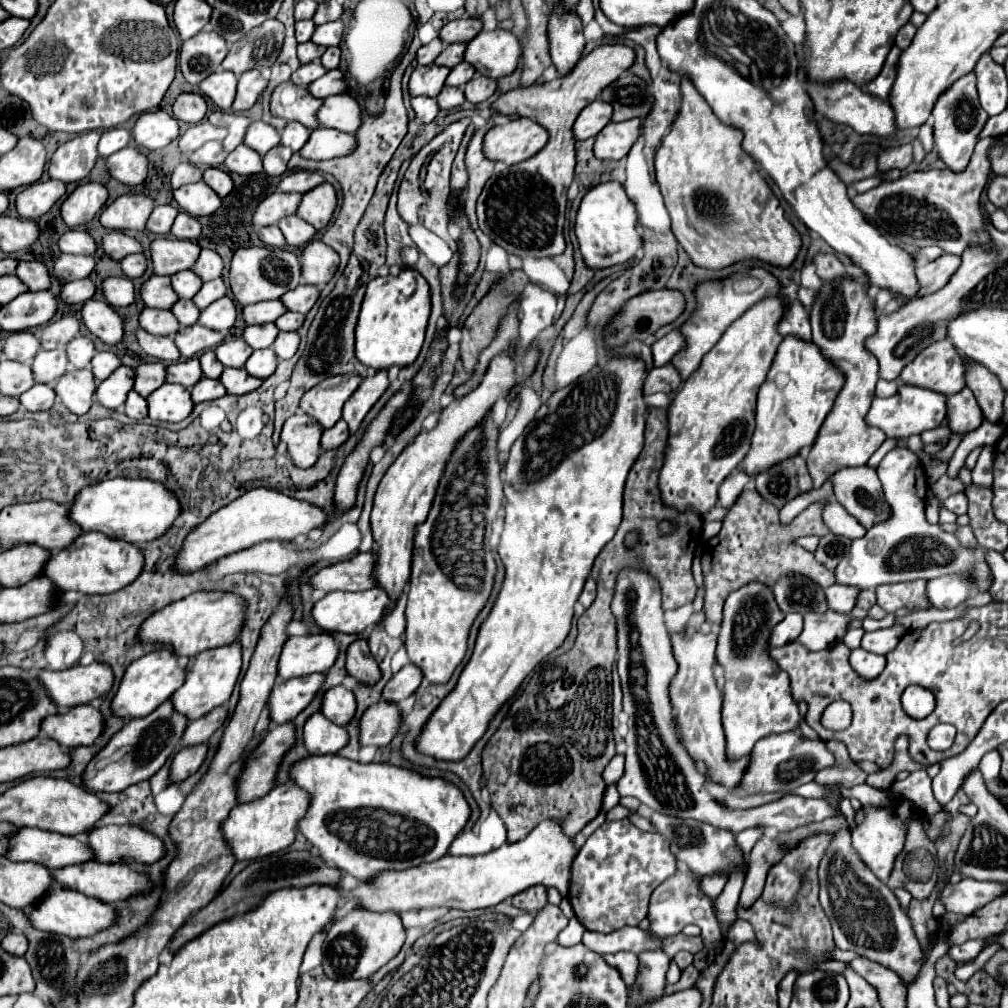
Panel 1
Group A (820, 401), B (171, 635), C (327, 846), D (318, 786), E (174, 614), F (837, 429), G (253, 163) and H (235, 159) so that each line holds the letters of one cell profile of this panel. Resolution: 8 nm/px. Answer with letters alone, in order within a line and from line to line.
A
B E
C D
F
G H

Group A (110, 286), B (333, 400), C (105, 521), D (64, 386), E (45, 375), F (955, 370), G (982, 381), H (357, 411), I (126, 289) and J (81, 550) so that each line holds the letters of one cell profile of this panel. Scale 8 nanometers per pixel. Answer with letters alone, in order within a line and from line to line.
A I
B
C
D
E
F
G
H
J

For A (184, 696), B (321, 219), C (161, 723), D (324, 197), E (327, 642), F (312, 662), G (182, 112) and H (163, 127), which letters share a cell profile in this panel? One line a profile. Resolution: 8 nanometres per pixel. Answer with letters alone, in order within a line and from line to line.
A
B D
C
E F
G
H

